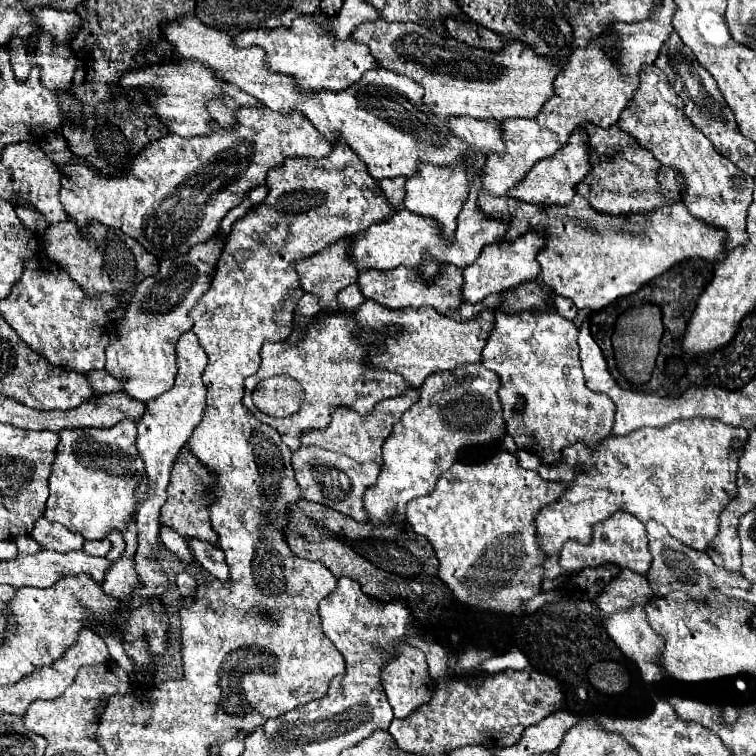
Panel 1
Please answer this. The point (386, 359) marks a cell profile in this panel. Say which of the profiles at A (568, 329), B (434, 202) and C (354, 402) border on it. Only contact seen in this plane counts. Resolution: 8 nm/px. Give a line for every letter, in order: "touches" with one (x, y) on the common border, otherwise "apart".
A: touches (488, 336)
B: apart
C: touches (370, 350)

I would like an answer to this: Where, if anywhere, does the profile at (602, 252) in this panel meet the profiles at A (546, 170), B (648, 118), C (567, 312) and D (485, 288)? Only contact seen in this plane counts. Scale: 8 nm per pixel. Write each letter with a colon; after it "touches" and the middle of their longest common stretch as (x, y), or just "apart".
A: touches (540, 202)
B: touches (707, 224)
C: touches (569, 298)
D: touches (538, 250)

